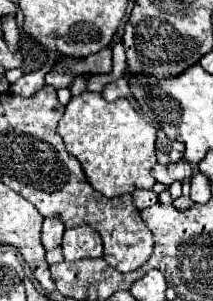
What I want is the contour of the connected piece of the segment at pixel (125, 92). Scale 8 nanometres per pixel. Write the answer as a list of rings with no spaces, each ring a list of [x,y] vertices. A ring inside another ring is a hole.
[[[118,79],[118,81],[108,83],[108,85],[104,87],[102,95],[104,95],[104,99],[106,99],[106,101],[116,101],[116,99],[120,99],[120,97],[134,101],[134,95],[132,95],[130,85],[128,85],[128,81],[126,81],[126,79]]]

